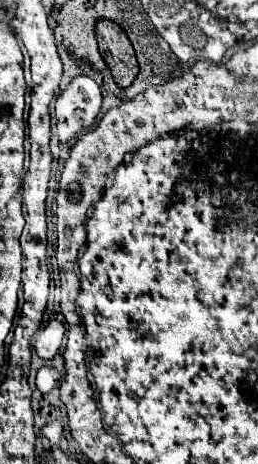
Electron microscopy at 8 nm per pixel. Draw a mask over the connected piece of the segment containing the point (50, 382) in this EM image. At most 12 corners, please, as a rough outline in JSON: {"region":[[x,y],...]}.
{"region":[[41,367],[35,385],[41,393],[59,387],[63,373],[55,367]]}

